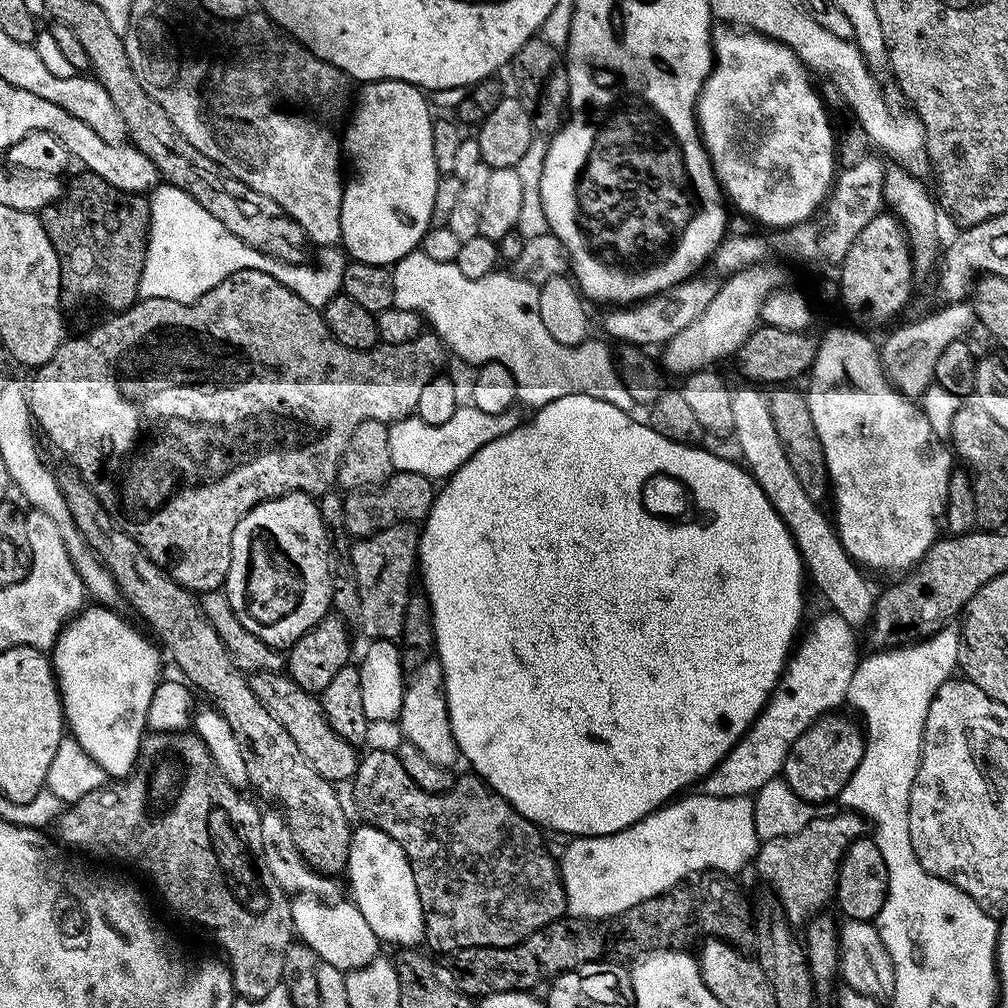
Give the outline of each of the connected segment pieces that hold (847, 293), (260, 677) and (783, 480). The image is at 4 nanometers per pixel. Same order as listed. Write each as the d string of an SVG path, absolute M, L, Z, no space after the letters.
M891 214L875 216L862 234L858 234L856 245L846 254L846 258L838 265L838 281L840 284L839 299L844 300L844 308L860 324L884 324L892 320L908 304L912 296L912 245L908 242L908 234L904 225Z
M283 671L278 672L254 672L250 676L254 694L258 694L258 702L274 714L274 719L286 729L286 734L294 738L294 746L322 774L322 778L333 782L339 780L351 781L356 775L358 765L357 749L346 738L342 738L334 732L330 722L326 722L326 714L322 710L319 699L313 693L302 690Z
M737 387L732 393L732 432L740 443L740 452L745 460L743 463L758 486L762 486L766 498L770 498L776 513L784 519L785 526L800 550L807 575L824 595L827 607L850 625L867 625L874 603L874 591L864 577L867 575L856 561L848 557L840 537L836 535L833 521L820 513L821 505L808 497L806 490L802 490L802 482L798 482L798 474L790 470L790 462L786 462L786 450L782 450L778 430L774 430L774 418L770 418L767 395L759 387L744 387L748 388Z

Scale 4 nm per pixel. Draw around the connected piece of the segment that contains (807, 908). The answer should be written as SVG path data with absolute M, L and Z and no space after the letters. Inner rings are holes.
M840 812L835 817L816 816L802 830L763 841L757 849L754 868L775 889L773 895L794 926L805 925L835 899L841 858L853 841L867 833L867 821L859 813Z

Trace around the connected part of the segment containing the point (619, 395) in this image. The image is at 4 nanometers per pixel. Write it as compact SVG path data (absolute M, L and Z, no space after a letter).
M419 250L406 254L397 260L392 268L394 278L394 305L402 310L417 312L425 321L428 320L433 329L442 337L445 349L452 352L460 360L471 366L498 362L514 374L516 395L519 403L529 404L532 410L544 408L558 398L566 398L570 394L586 394L590 398L598 398L602 402L610 402L610 406L618 406L623 412L631 413L634 405L623 379L616 372L614 352L600 340L589 338L582 344L572 348L562 346L562 342L554 342L554 337L542 326L542 314L538 314L537 285L526 282L521 276L511 271L497 270L486 278L466 278L456 263L434 262Z

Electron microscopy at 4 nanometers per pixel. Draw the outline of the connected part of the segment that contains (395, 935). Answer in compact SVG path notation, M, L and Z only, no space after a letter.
M371 826L357 827L352 833L347 876L352 883L351 899L381 942L416 946L424 940L424 911L414 886L414 874L402 846L394 838Z

